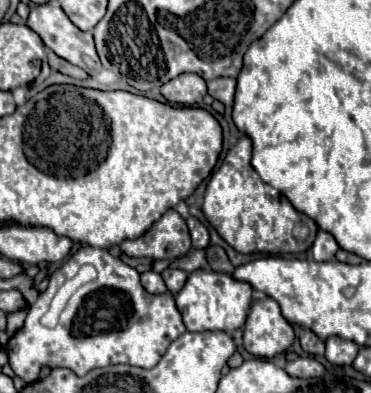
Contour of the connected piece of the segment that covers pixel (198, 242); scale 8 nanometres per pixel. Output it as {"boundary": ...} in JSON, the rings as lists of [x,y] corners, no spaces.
{"boundary":[[[190,216],[188,220],[188,230],[190,230],[190,236],[192,236],[192,246],[194,248],[206,248],[208,246],[208,230],[202,226],[202,222],[194,216]]]}

